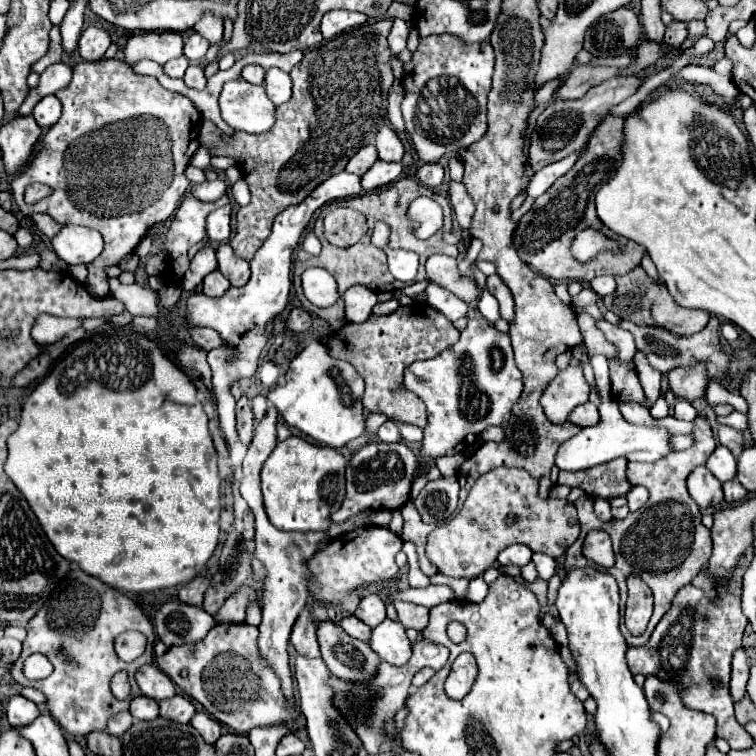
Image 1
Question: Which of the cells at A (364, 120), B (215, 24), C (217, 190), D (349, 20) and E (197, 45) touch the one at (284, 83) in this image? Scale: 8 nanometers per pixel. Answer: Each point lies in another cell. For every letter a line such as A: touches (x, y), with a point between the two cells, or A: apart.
A: touches (291, 91)
B: apart
C: apart
D: apart
E: apart

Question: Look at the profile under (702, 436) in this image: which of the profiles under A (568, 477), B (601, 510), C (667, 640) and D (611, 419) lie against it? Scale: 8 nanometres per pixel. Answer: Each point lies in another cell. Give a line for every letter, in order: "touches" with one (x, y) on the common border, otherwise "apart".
A: touches (626, 476)
B: touches (600, 518)
C: touches (667, 609)
D: touches (653, 461)

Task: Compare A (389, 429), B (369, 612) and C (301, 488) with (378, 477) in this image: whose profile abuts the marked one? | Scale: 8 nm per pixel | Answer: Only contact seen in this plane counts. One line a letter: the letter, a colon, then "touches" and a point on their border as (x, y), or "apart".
A: touches (389, 442)
B: apart
C: touches (344, 494)

